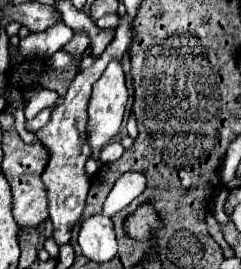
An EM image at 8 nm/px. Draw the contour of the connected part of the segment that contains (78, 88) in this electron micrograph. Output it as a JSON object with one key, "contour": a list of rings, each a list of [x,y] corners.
{"contour":[[[122,17],[120,25],[116,29],[116,35],[112,43],[104,49],[104,53],[94,61],[92,67],[80,71],[74,81],[68,87],[68,93],[62,97],[60,105],[52,111],[52,119],[48,125],[36,131],[38,141],[46,147],[48,151],[48,163],[42,173],[42,181],[48,193],[48,209],[50,209],[50,219],[54,223],[54,241],[58,245],[64,245],[70,241],[70,231],[76,223],[82,221],[82,209],[86,203],[88,187],[90,187],[90,177],[84,171],[84,163],[90,155],[90,147],[86,145],[86,105],[90,99],[92,85],[98,81],[98,77],[104,73],[106,65],[110,61],[122,61],[124,55],[128,53],[130,45],[134,41],[134,31],[132,31],[132,17]]]}

